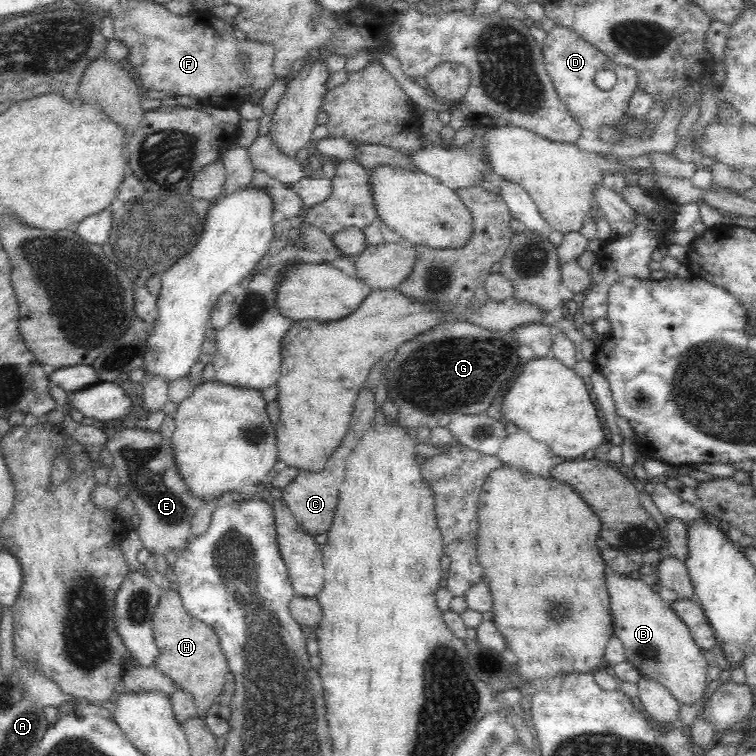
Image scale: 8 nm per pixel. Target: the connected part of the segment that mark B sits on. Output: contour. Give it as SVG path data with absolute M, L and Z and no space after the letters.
M607 569L605 585L613 615L614 634L619 638L626 660L641 674L637 682L640 710L663 728L679 724L680 704L692 706L704 698L707 666L701 649L692 638L688 627L657 593L656 584L634 574L621 574Z

